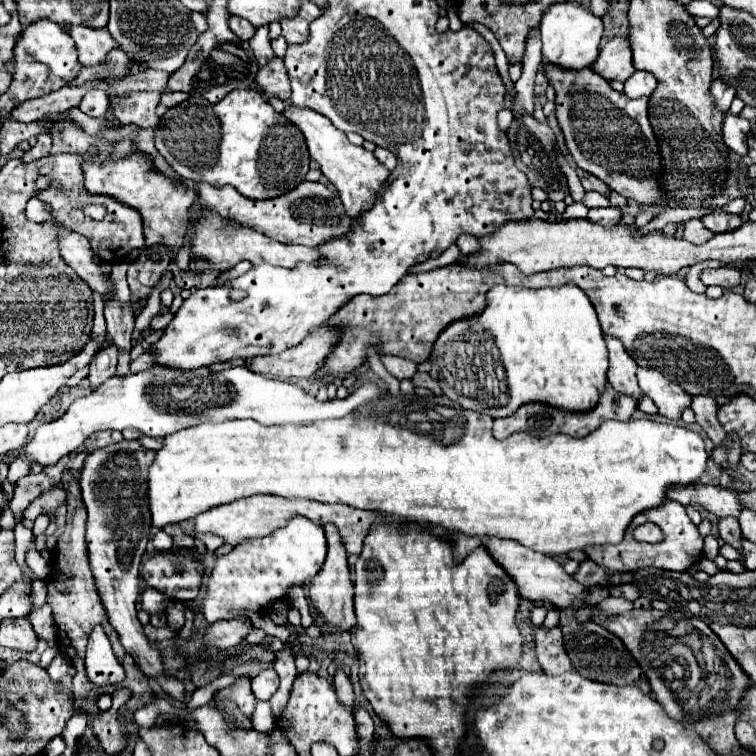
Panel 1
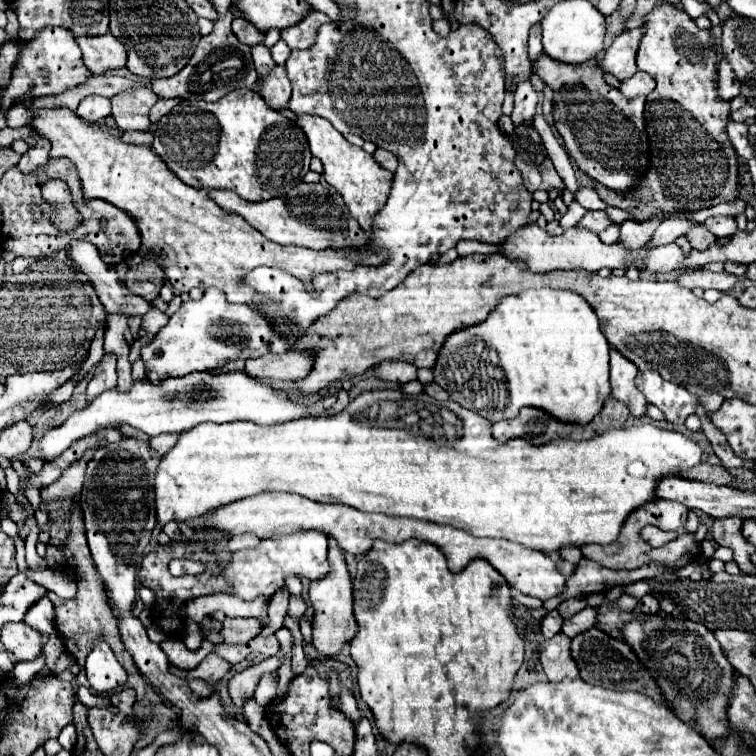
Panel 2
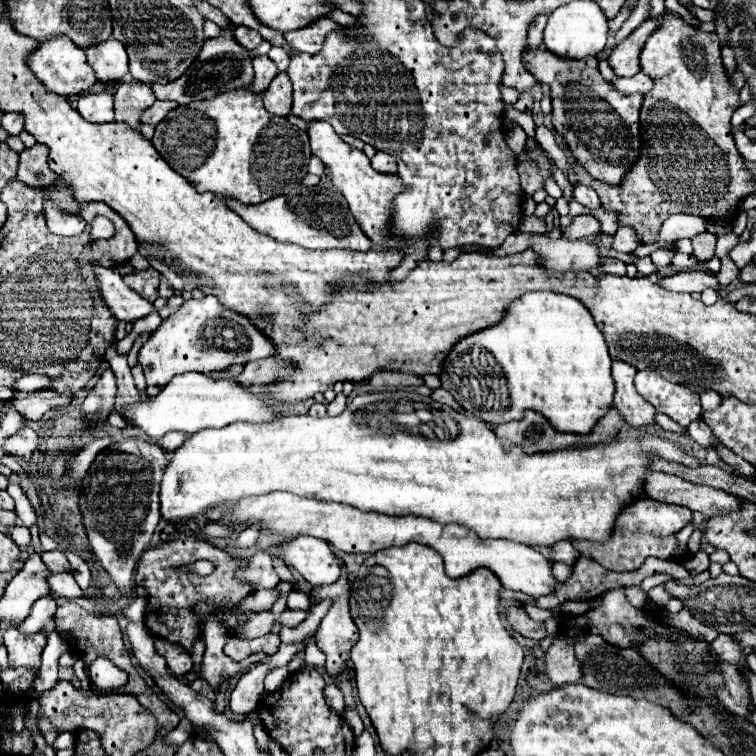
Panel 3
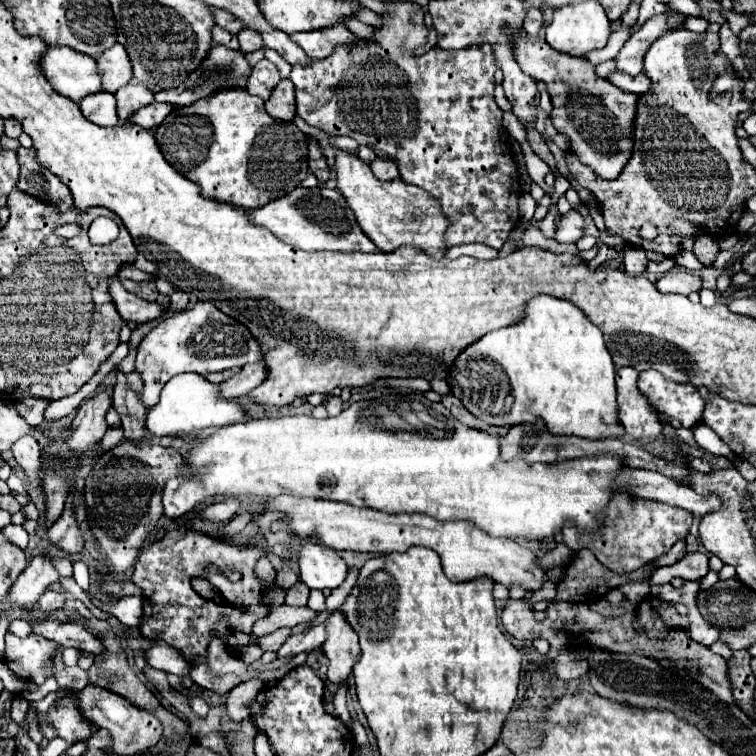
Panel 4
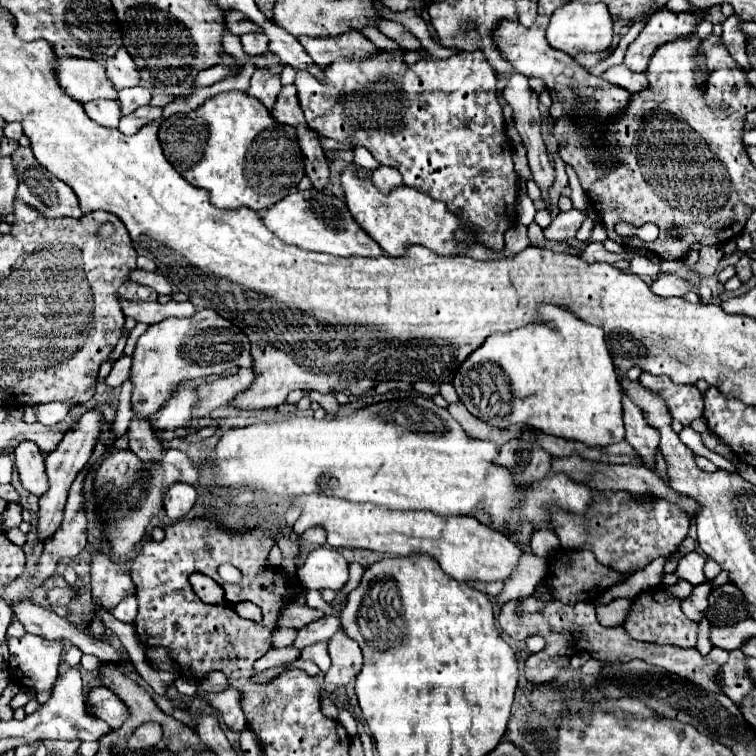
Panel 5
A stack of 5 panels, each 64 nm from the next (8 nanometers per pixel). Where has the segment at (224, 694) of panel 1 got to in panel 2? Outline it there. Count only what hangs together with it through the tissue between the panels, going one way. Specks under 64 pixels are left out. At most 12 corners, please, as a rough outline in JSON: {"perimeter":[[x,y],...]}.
{"perimeter":[[254,698],[242,704],[248,726],[258,732],[264,706]]}

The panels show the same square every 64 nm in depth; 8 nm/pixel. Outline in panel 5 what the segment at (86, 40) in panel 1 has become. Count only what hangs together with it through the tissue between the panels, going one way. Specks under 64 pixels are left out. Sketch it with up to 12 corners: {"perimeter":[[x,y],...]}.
{"perimeter":[[124,46],[106,58],[106,76],[116,90],[140,82]]}

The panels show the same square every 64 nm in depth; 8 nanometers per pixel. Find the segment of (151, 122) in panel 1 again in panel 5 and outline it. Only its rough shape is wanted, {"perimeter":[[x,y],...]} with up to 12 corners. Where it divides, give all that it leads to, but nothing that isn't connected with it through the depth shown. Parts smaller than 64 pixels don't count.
{"perimeter":[[144,86],[122,88],[118,102],[122,114],[150,104],[150,90]]}

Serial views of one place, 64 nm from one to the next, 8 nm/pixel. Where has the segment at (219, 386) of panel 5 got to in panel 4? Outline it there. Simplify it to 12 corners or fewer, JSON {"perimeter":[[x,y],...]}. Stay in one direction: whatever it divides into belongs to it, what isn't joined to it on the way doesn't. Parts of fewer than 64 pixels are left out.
{"perimeter":[[264,362],[248,364],[224,380],[224,396],[246,396],[268,378]]}

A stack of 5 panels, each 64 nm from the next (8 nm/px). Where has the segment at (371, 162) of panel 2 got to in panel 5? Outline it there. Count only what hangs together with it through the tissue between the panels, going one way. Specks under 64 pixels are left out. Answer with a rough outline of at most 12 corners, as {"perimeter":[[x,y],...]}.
{"perimeter":[[348,162],[346,206],[388,256],[422,244],[440,256],[460,220],[404,184],[384,194]]}

